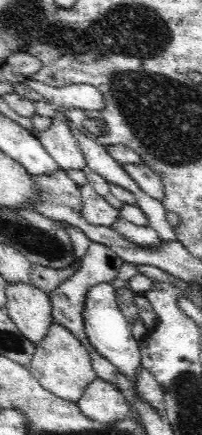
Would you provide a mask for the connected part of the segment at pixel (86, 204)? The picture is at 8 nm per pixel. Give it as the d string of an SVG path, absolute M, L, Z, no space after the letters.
M88 182L80 186L79 197L81 197L81 215L91 225L109 227L120 216L120 212L95 193Z

